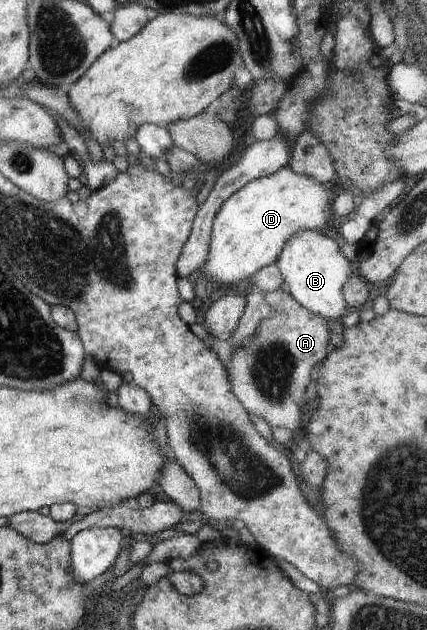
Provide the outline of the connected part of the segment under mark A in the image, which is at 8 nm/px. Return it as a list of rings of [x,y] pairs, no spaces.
[[[280,288],[263,297],[275,313],[271,317],[262,319],[252,338],[244,346],[232,352],[232,360],[227,369],[228,378],[232,392],[248,412],[262,416],[271,428],[279,426],[298,430],[298,427],[305,423],[306,387],[310,384],[312,367],[325,359],[331,348],[329,334],[331,324],[324,317],[300,306],[286,288]]]

